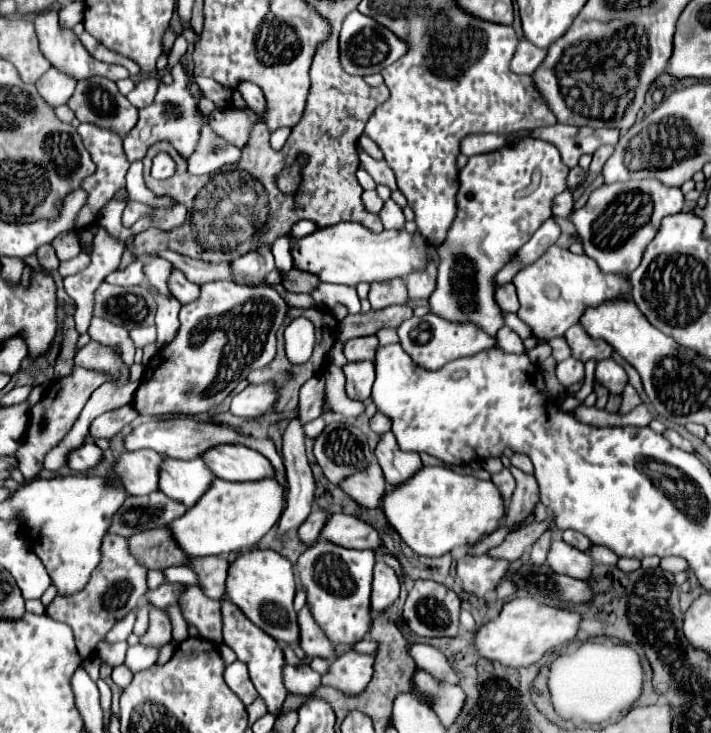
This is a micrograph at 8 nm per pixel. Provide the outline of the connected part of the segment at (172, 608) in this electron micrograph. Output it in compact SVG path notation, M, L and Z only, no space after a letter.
M169 605L169 607L165 607L163 611L167 611L167 615L169 615L169 619L171 619L171 625L173 625L173 641L181 643L183 639L187 639L187 621L185 621L185 617L181 615L179 607L177 607L177 605Z

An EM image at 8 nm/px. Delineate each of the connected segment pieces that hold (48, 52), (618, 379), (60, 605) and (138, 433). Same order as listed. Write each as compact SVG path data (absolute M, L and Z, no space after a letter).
M49 9L49 11L39 13L33 19L33 23L35 23L35 29L37 29L39 47L41 47L43 55L49 59L49 63L55 69L63 71L71 79L75 79L75 81L77 79L91 79L91 77L97 77L99 75L99 77L105 77L105 79L111 79L111 81L119 81L119 79L129 77L129 73L127 73L125 67L121 67L121 65L107 65L107 63L101 63L101 61L93 59L71 29L61 29L59 27L59 15L57 15L55 9Z
M613 359L599 361L597 369L595 369L595 377L613 395L619 395L623 391L623 387L627 385L627 373L625 373L625 369L621 365L617 365Z
M107 533L103 538L101 555L101 563L93 571L85 589L81 589L75 595L55 597L47 607L49 617L67 623L73 629L77 651L83 659L95 651L95 645L107 635L107 631L115 625L115 621L125 617L147 593L147 583L145 583L147 569L129 553L126 538Z
M175 417L175 419L165 419L165 421L149 421L149 423L143 423L139 427L135 427L129 435L125 435L123 439L123 445L127 451L139 451L139 449L153 449L161 455L167 455L171 459L197 459L203 451L219 445L219 443L243 443L251 449L257 449L259 453L263 453L271 465L275 467L275 481L277 483L283 483L283 491L287 491L287 481L285 481L285 467L283 467L283 461L281 457L277 455L275 451L275 445L271 439L263 439L263 441L257 441L253 437L243 437L239 433L235 433L231 427L225 427L225 425L213 425L213 423L203 423L203 421L195 421L195 419L189 419L189 417Z

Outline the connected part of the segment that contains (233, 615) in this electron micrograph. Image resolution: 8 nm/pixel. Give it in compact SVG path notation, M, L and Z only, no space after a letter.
M221 601L221 617L223 617L223 643L227 647L231 647L237 655L239 661L243 661L249 669L249 677L253 681L253 685L259 691L259 697L267 703L269 713L279 715L279 709L287 697L287 689L283 685L283 651L277 645L277 641L273 637L269 637L263 629L259 629L257 625L253 625L239 607L235 607L231 601Z

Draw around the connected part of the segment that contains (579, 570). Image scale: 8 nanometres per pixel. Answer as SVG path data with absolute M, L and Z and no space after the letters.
M555 537L555 541L551 541L549 553L547 553L547 563L557 573L571 575L571 577L583 579L583 581L591 579L593 561L591 561L589 553L583 553L583 551L563 543L561 537Z

